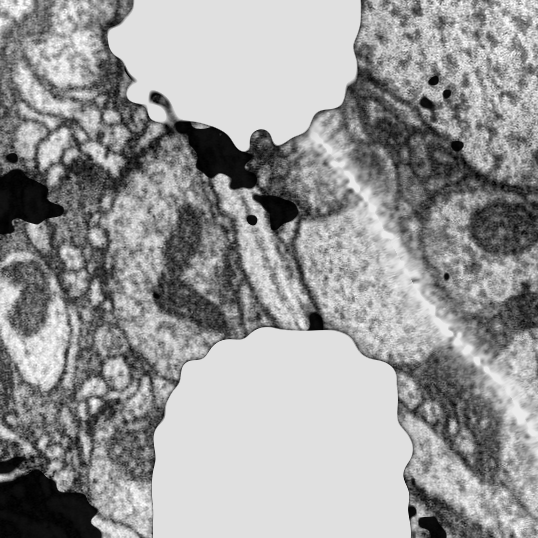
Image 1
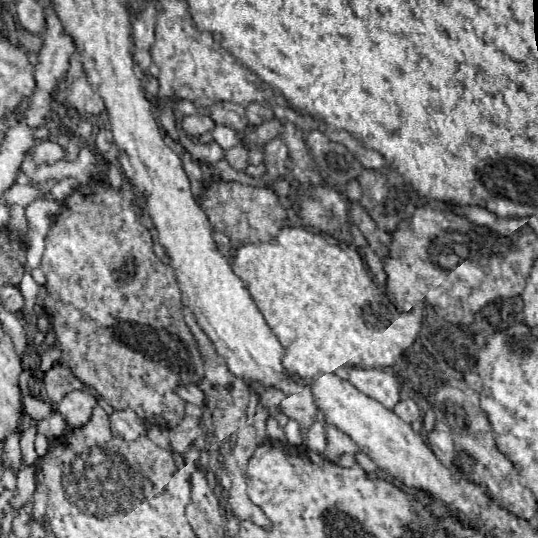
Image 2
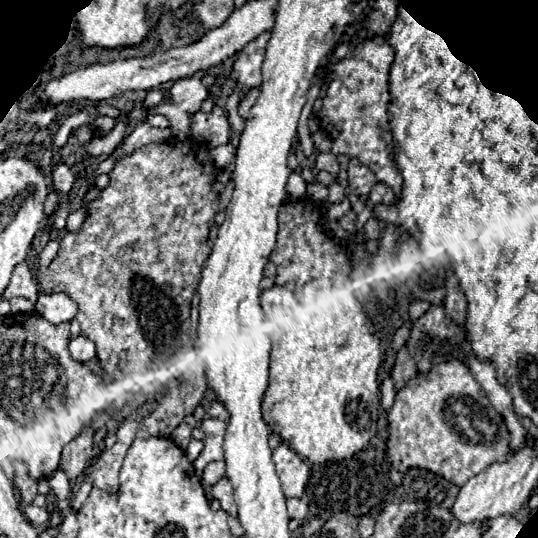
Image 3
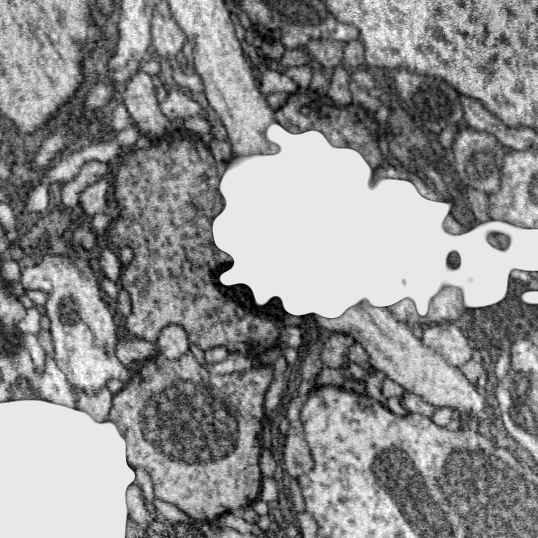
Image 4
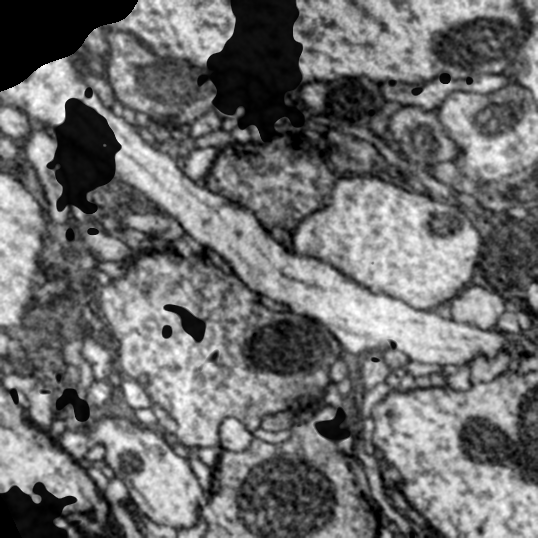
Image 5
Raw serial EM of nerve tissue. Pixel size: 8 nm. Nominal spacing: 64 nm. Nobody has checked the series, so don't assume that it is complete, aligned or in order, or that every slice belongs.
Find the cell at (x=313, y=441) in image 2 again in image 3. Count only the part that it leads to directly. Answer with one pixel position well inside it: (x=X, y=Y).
(x=216, y=471)

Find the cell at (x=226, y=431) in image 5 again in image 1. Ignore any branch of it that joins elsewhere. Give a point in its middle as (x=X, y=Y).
(x=118, y=373)

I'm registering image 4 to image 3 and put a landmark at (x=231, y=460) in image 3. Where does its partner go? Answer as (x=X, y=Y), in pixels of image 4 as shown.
(x=391, y=370)

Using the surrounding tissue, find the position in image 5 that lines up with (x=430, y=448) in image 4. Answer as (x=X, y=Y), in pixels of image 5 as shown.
(x=508, y=408)

